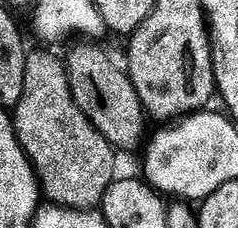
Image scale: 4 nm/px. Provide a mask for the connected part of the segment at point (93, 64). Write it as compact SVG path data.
M81 40L65 55L67 77L70 90L82 113L85 114L97 131L110 142L112 148L121 151L133 150L144 143L146 108L133 86L130 75L115 64L114 60L98 43Z

